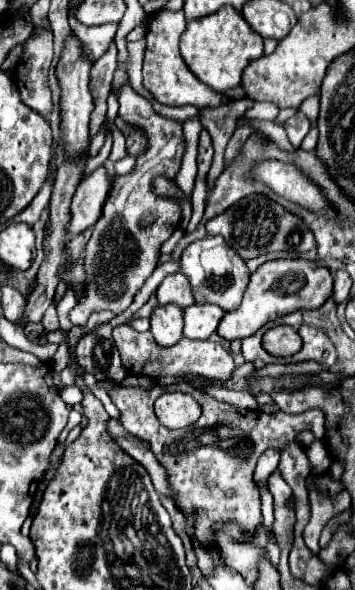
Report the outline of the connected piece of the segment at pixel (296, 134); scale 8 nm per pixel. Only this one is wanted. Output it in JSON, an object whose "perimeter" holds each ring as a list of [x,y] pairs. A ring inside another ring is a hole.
{"perimeter":[[[297,111],[285,125],[283,125],[285,129],[287,129],[287,135],[289,135],[289,141],[295,145],[295,147],[299,147],[301,145],[301,141],[305,139],[305,135],[309,133],[309,127],[311,127],[311,121],[301,113],[301,111]]]}

